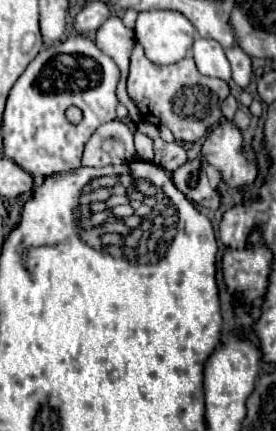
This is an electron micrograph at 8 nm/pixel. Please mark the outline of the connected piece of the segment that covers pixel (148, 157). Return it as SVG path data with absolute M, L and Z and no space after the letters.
M135 131L135 149L143 161L153 161L153 141L141 131Z

